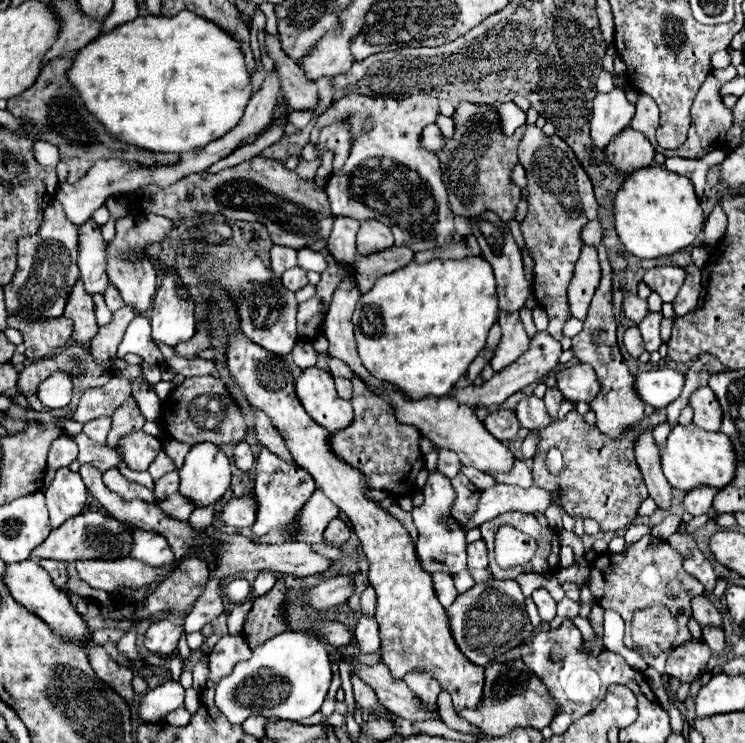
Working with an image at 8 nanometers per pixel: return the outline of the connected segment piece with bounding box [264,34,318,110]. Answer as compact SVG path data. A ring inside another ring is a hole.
M264 34L264 50L276 66L280 92L288 98L288 106L292 110L314 110L318 104L318 90L316 84L306 78L302 66L284 54L276 36Z

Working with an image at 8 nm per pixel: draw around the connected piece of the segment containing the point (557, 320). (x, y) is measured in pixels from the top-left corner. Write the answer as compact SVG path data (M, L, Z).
M526 124L526 132L520 140L518 146L518 160L526 170L526 178L528 178L528 214L524 218L524 222L520 224L526 248L530 252L530 256L534 258L534 282L532 282L532 290L534 290L534 300L538 302L540 308L546 310L550 324L548 324L548 332L556 338L562 340L562 328L566 324L566 320L570 318L570 304L568 304L568 286L572 282L574 276L574 264L580 258L580 250L584 246L582 242L582 228L596 218L598 212L598 202L594 198L594 188L592 188L592 180L588 178L586 170L582 168L582 164L578 162L576 154L572 152L572 148L560 138L560 136L546 136L536 124Z

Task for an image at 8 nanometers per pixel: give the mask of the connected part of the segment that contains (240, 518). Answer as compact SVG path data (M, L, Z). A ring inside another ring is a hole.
M246 494L246 496L230 500L228 506L224 506L220 518L222 518L224 524L236 526L236 528L246 528L254 522L254 512L256 512L254 496Z

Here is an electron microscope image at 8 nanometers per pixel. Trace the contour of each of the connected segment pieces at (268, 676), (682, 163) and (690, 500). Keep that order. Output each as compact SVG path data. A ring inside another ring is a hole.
M286 632L256 646L250 660L238 662L230 676L216 684L214 706L232 724L242 724L248 716L270 716L298 722L320 710L332 680L328 652L314 632Z
M716 148L712 154L704 156L704 160L688 160L688 158L666 158L664 166L670 172L678 172L686 178L690 178L690 182L694 184L696 196L702 198L704 196L704 184L706 184L706 172L712 164L722 164L722 160L726 158L726 152Z
M696 486L694 490L686 492L686 498L684 498L686 512L690 512L692 516L706 514L712 506L712 500L714 500L716 492L718 492L716 488L708 488L708 486Z

